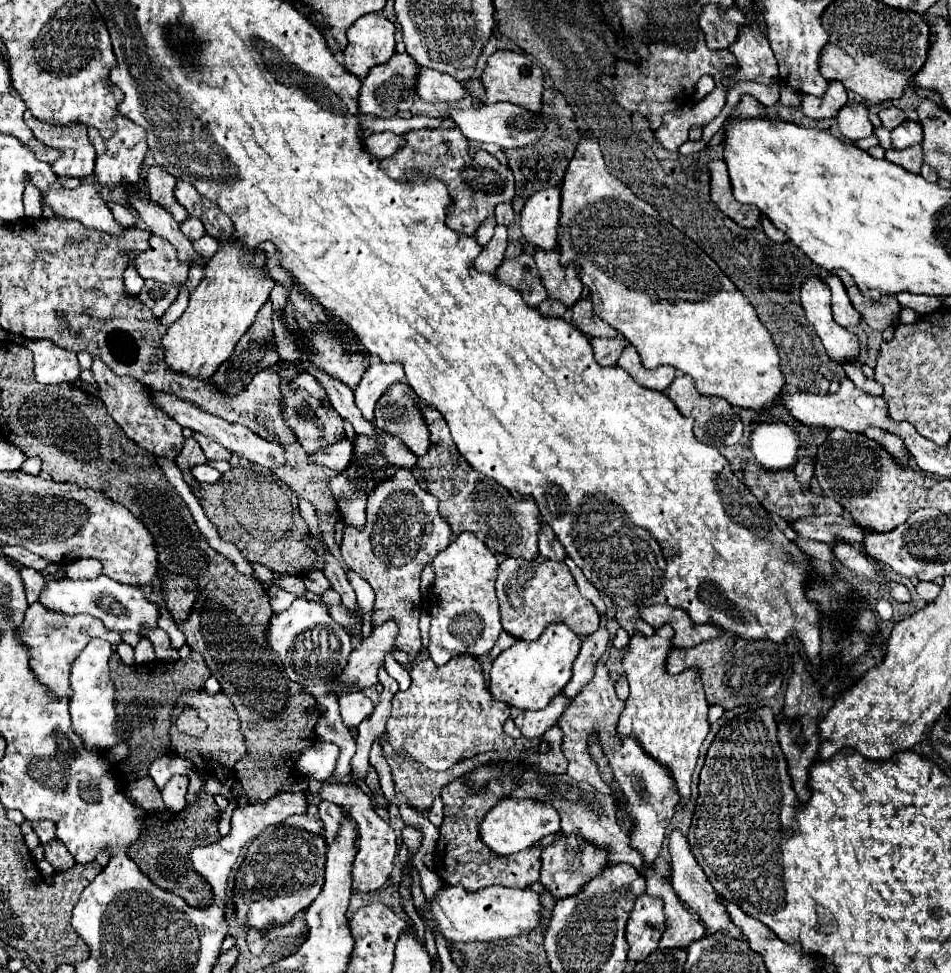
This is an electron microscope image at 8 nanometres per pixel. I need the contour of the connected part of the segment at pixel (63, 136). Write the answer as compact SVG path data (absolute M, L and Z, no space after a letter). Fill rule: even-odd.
M29 110L25 112L25 122L33 130L35 138L51 148L63 150L61 158L51 166L57 176L85 178L93 176L93 144L89 144L85 124L49 126L37 120Z

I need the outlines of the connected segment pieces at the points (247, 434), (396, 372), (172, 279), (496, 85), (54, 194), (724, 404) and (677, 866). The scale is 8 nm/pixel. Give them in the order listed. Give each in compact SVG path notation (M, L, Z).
M155 392L155 404L157 404L159 408L163 408L171 418L175 418L181 426L191 428L193 432L199 432L199 434L203 434L203 436L209 438L209 440L219 442L221 446L225 446L225 448L231 450L233 454L237 454L237 456L241 456L241 458L247 458L247 460L253 462L253 464L259 464L259 466L269 468L269 470L277 470L277 468L281 468L281 466L287 464L283 446L279 446L279 444L275 444L275 442L263 440L263 438L257 436L253 430L249 430L249 428L245 428L245 426L241 426L241 424L225 422L225 420L221 420L221 418L213 416L213 414L207 414L207 412L199 410L199 408L193 406L191 402L179 400L179 398L175 398L175 396L171 396L171 394L163 394L163 392Z
M373 362L367 368L363 380L353 390L355 404L367 420L373 420L373 408L375 408L377 400L385 394L385 390L389 390L389 386L395 382L403 382L403 378L405 378L403 368L397 362L391 362L391 364Z
M153 236L153 248L139 252L137 256L129 256L131 264L137 264L141 278L155 278L165 284L179 284L187 280L189 266L177 260L175 248L159 236Z
M497 50L489 56L481 80L485 86L485 104L511 102L527 108L529 112L541 112L543 108L543 72L531 62L529 56L509 50Z
M81 184L75 190L51 188L43 196L43 202L53 206L55 216L79 220L87 228L109 232L111 236L125 232L125 228L121 228L121 224L113 220L113 214L109 212L107 202L93 188L93 184Z
M677 376L671 382L671 386L667 388L667 396L673 400L673 404L677 406L677 410L683 416L695 418L695 436L703 444L709 444L715 448L725 448L725 446L737 444L741 440L743 424L741 424L739 414L733 410L733 406L723 398L709 398L709 396L699 394L691 376Z
M675 828L669 834L669 854L671 854L671 868L673 868L673 880L671 886L675 890L675 894L679 896L679 900L683 904L687 904L689 908L693 908L695 912L699 912L701 922L707 926L707 934L713 934L717 930L727 930L731 936L741 936L741 930L729 920L729 912L725 912L725 904L721 904L721 900L717 900L717 892L713 890L713 886L709 884L705 872L701 870L701 866L697 864L697 860L691 854L691 848L687 844L687 838L681 834L679 828Z

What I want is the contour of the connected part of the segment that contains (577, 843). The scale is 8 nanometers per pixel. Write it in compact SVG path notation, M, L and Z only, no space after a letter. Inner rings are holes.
M561 834L551 846L543 848L543 854L541 854L541 860L543 860L541 884L555 898L573 896L573 894L577 894L581 890L581 886L585 886L591 878L595 878L607 866L605 858L607 858L607 854L603 850L597 850L593 844L589 844L581 836L565 836L565 834Z

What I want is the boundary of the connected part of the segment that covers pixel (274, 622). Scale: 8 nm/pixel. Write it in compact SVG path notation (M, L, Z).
M299 596L293 600L291 608L285 612L279 612L269 622L269 644L279 654L283 664L291 670L291 680L299 682L303 686L309 684L323 684L327 680L335 680L345 668L347 658L353 650L351 636L345 632L343 626L339 626L325 604L307 600L305 596Z

